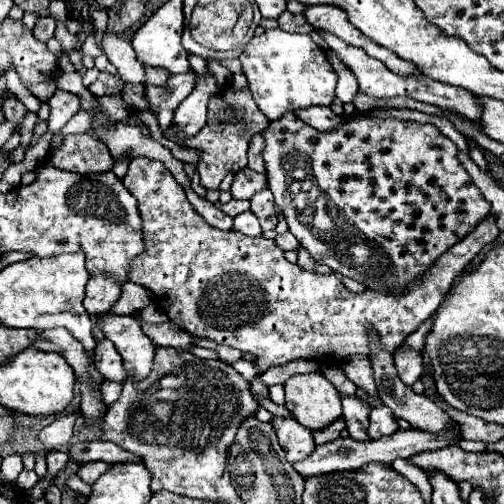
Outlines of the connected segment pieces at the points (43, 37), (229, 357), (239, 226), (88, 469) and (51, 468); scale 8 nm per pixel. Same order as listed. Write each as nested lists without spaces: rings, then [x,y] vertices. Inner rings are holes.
[[[41,17],[41,19],[37,21],[35,29],[33,29],[33,35],[35,35],[39,41],[47,43],[47,41],[53,37],[55,25],[57,25],[57,23],[55,23],[55,19],[53,19],[53,17]]]
[[[223,345],[217,347],[217,355],[219,355],[223,361],[227,361],[227,363],[235,363],[237,359],[243,359],[243,353],[241,353],[241,351],[231,349],[231,347],[223,347]]]
[[[251,210],[245,211],[234,218],[233,229],[251,237],[262,234],[259,220]]]
[[[103,461],[85,463],[85,465],[81,465],[81,469],[79,469],[79,477],[81,477],[85,483],[93,485],[93,483],[99,479],[99,475],[103,475],[107,469],[109,469],[109,465],[103,463]]]
[[[50,451],[47,453],[47,473],[43,477],[43,481],[55,480],[57,476],[62,472],[65,463],[67,463],[67,453],[61,453],[61,451]]]

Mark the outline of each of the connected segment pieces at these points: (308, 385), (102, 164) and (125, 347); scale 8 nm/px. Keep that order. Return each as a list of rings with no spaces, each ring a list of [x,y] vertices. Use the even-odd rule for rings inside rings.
[[[295,375],[285,383],[285,407],[307,429],[325,429],[341,417],[339,391],[321,375]]]
[[[67,135],[63,145],[49,155],[49,163],[63,171],[75,173],[105,173],[113,169],[113,157],[105,143],[93,135]]]
[[[105,315],[103,333],[109,341],[115,343],[117,351],[125,361],[125,369],[129,375],[135,375],[137,381],[139,377],[149,375],[157,347],[151,345],[149,337],[141,333],[141,327],[135,317]]]

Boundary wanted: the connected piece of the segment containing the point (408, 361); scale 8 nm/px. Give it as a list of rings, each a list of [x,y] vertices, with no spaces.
[[[401,343],[395,351],[393,351],[393,359],[399,371],[401,381],[405,381],[405,385],[413,385],[421,373],[423,373],[423,359],[421,359],[421,351],[413,351],[407,349],[405,343]]]

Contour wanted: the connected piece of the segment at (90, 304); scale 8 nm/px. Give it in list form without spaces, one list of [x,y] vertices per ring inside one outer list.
[[[91,277],[87,283],[83,307],[93,319],[97,319],[99,315],[105,315],[111,309],[119,295],[121,291],[117,289],[117,285],[113,285],[113,281],[109,281],[109,277]]]

